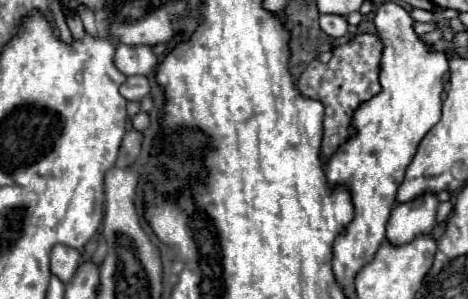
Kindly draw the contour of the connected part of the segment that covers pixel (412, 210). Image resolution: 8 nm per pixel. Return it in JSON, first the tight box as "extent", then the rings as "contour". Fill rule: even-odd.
{"extent":[387,192,439,244],"contour":[[[423,192],[411,202],[395,204],[389,224],[387,224],[387,238],[393,244],[405,244],[417,238],[419,234],[431,232],[435,226],[439,200],[433,192]]]}

